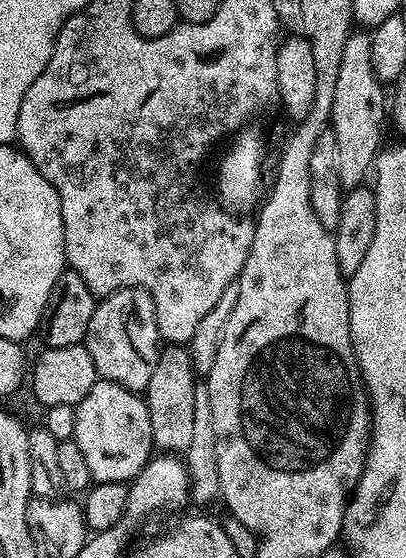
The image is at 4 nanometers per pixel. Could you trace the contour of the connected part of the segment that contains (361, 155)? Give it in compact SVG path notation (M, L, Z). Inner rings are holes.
M366 31L351 32L348 43L344 43L344 56L340 63L340 75L336 78L336 95L332 99L330 123L336 135L336 144L340 150L340 183L343 190L354 189L363 184L371 172L374 159L379 149L383 148L382 128L388 125L388 93L383 82L378 80L376 71L372 71L372 43L370 33Z

